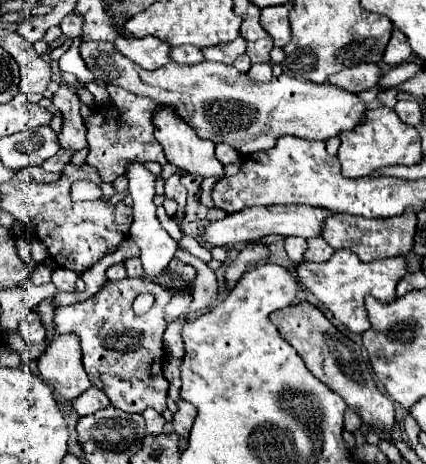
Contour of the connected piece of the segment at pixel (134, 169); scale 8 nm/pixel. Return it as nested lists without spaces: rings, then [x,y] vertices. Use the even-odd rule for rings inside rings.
[[[131,163],[127,167],[127,175],[129,175],[129,195],[133,199],[133,225],[129,229],[129,237],[137,243],[137,247],[141,249],[141,261],[143,261],[143,269],[147,275],[151,277],[157,277],[165,271],[167,263],[175,257],[175,251],[179,249],[177,241],[163,229],[161,221],[157,219],[155,215],[155,203],[153,203],[153,197],[155,197],[155,175],[151,175],[141,163]]]

